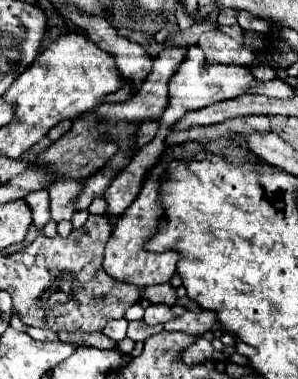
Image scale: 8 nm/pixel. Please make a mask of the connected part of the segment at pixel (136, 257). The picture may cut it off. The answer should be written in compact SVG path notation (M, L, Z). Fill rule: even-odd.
M225 135L217 141L211 141L211 143L205 143L205 145L199 145L199 143L187 143L187 145L175 145L175 147L167 147L167 155L161 159L161 163L149 171L149 177L145 179L143 183L143 189L139 193L139 197L135 199L135 203L115 221L113 225L113 233L111 233L111 239L107 243L107 249L105 249L105 261L103 261L103 269L117 281L121 283L129 283L129 285L137 285L137 287L149 287L149 285L159 285L159 283L169 283L169 279L175 275L175 263L179 259L179 255L175 255L175 251L169 251L169 253L149 253L145 251L145 241L155 235L157 231L157 225L161 221L161 207L159 207L159 201L157 201L157 191L159 191L159 185L161 185L161 177L163 177L163 171L167 167L167 163L171 159L191 159L191 157L197 157L197 159L203 159L203 155L211 151L211 153L217 153L217 155L225 155L229 159L229 163L233 165L241 165L245 161L251 161L251 163L257 163L255 155L251 155L249 151L243 151L243 147L239 147L239 143L235 143L235 139L231 139L231 135Z

